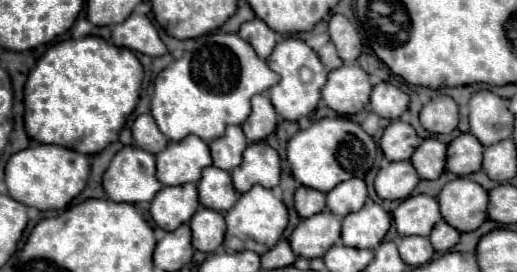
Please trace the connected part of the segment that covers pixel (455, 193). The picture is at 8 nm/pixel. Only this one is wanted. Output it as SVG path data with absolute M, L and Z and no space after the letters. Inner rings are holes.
M454 179L438 195L440 213L460 233L476 231L488 219L488 191L470 179Z

